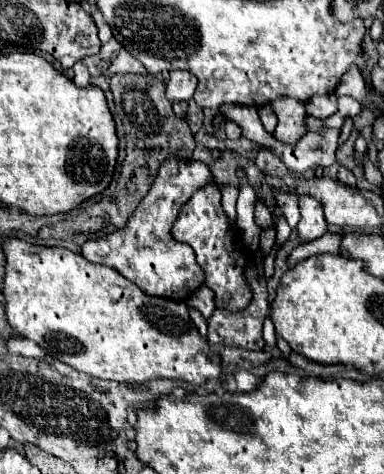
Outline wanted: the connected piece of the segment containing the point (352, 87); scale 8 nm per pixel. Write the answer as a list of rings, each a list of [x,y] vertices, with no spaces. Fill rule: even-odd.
[[[348,69],[344,75],[342,75],[342,81],[336,89],[336,95],[352,95],[354,99],[362,101],[366,95],[368,95],[368,89],[366,89],[366,83],[360,75],[360,69]]]

